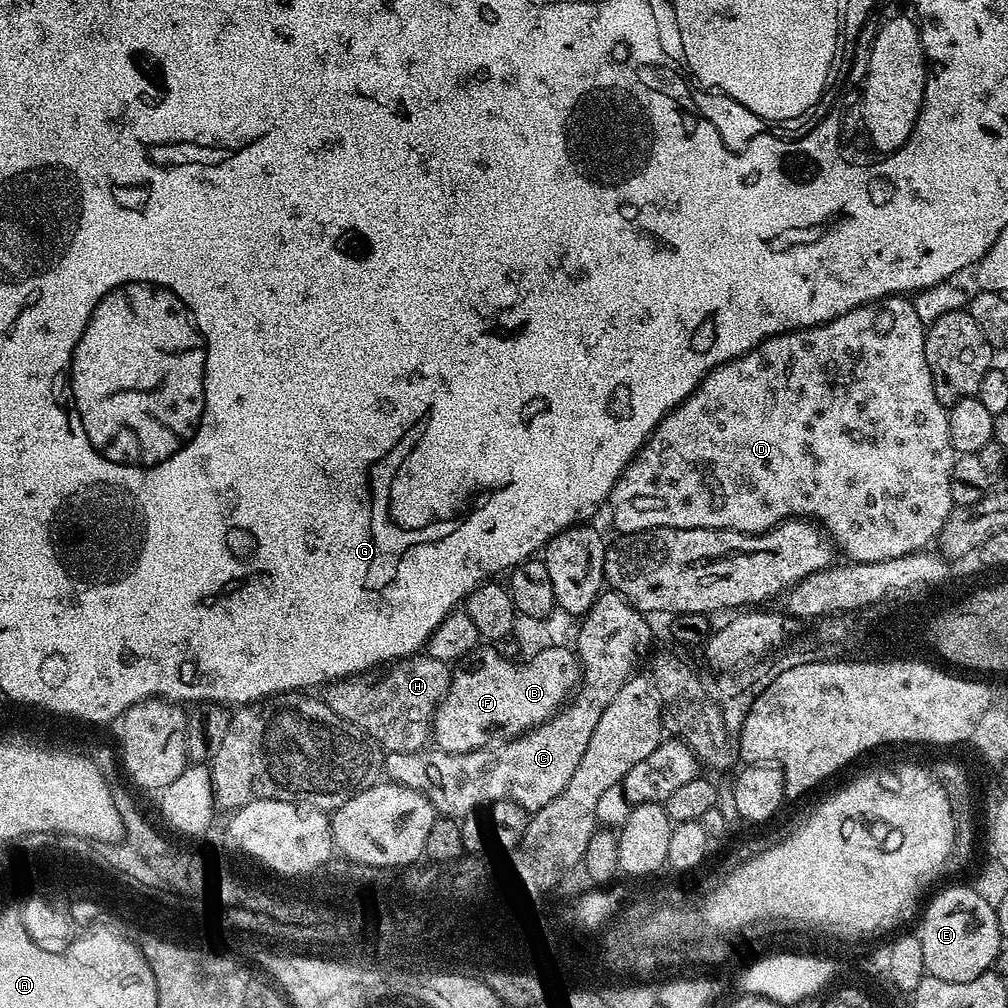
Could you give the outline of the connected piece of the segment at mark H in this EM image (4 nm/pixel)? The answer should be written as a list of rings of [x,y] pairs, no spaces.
[[[417,654],[393,663],[388,670],[385,676],[378,677],[373,684],[367,684],[364,681],[367,679],[364,678],[352,678],[347,682],[329,682],[323,685],[322,699],[330,706],[330,710],[334,710],[334,714],[342,714],[342,718],[369,732],[381,749],[388,752],[412,752],[423,749],[433,735],[432,721],[452,689],[453,669],[438,658]]]

